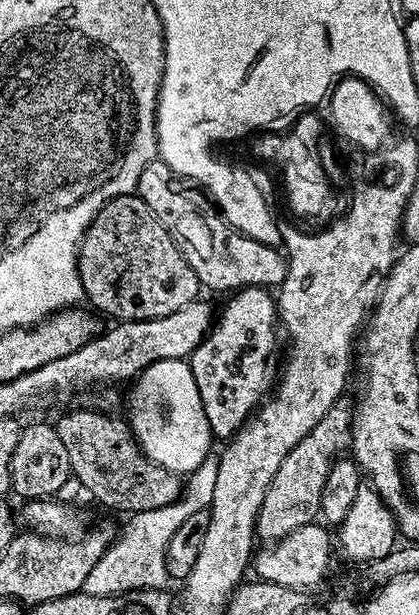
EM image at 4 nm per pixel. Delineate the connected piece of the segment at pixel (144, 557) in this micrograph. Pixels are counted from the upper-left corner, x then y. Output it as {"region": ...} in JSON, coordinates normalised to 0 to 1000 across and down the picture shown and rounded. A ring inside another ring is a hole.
{"region":[[[501,737],[494,746],[444,777],[432,810],[413,815],[399,824],[372,826],[365,831],[320,834],[308,847],[337,854],[337,860],[303,865],[289,878],[272,878],[251,894],[236,915],[217,925],[200,941],[196,963],[236,971],[260,971],[265,966],[303,964],[322,958],[396,956],[403,948],[396,912],[401,886],[422,860],[475,829],[496,828],[511,811],[513,787],[523,772],[525,741]]]}

